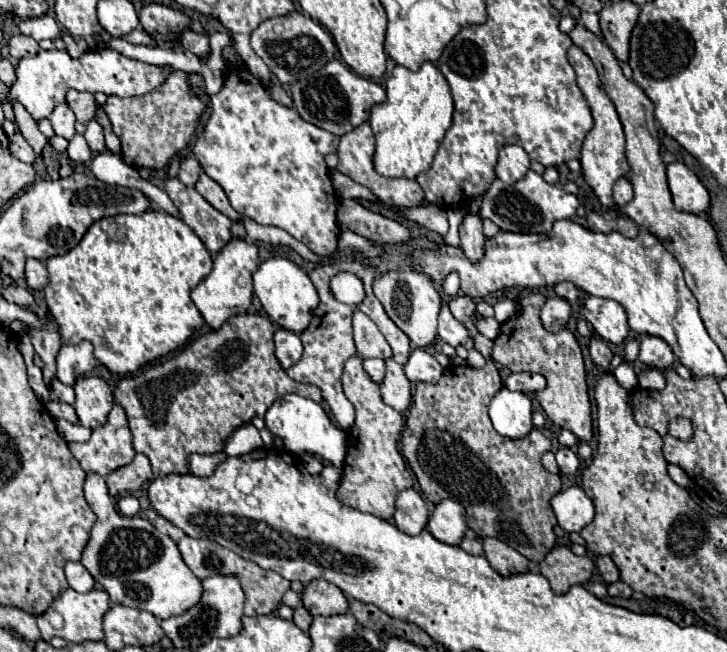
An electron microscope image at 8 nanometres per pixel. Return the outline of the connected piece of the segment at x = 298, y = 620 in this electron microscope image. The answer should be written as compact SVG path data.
M300 605L300 607L296 607L294 609L294 619L292 619L304 633L308 633L308 627L310 627L310 623L312 623L312 615Z

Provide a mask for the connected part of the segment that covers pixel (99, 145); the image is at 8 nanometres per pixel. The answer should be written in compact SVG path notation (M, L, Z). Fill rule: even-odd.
M92 119L88 125L86 125L86 133L84 133L86 141L88 141L88 147L94 151L94 153L106 153L106 145L104 145L104 133L102 133L102 127L98 125L96 119Z

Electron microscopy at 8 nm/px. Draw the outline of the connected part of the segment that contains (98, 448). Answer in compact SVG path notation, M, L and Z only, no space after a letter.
M118 403L112 407L106 425L94 429L86 443L68 443L68 447L86 473L100 473L102 477L132 463L136 455L126 413Z

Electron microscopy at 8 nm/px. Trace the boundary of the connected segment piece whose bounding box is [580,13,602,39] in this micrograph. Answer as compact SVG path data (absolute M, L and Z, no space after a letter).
M582 13L582 15L580 15L580 21L582 21L582 25L584 25L588 31L592 31L598 39L602 39L600 25L598 25L598 15L596 15L596 13Z

